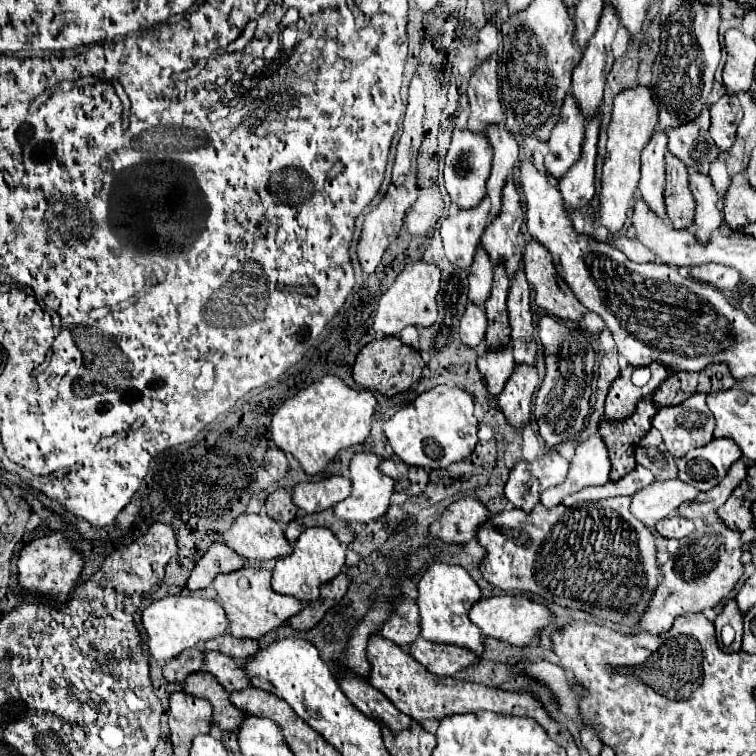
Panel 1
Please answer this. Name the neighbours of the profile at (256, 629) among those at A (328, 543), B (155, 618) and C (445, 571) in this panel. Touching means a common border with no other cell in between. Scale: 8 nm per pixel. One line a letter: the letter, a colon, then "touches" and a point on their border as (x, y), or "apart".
A: touches (281, 592)
B: touches (225, 614)
C: apart

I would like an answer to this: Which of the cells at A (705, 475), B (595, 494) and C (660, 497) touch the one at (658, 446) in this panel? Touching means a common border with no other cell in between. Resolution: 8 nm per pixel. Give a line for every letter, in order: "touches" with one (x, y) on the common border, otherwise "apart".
A: touches (676, 467)
B: touches (648, 470)
C: touches (666, 479)

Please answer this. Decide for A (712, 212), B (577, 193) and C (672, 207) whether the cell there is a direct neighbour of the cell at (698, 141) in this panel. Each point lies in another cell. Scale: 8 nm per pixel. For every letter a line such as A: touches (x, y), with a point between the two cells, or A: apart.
A: touches (698, 171)
B: apart
C: touches (680, 160)

